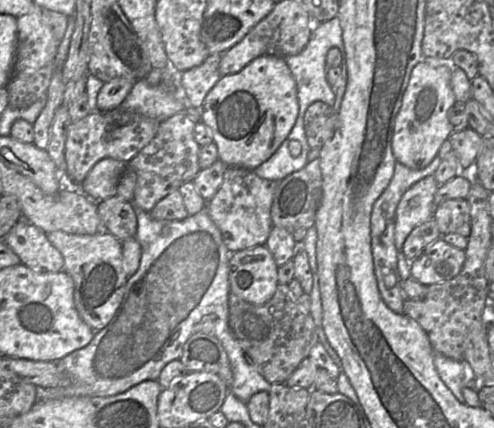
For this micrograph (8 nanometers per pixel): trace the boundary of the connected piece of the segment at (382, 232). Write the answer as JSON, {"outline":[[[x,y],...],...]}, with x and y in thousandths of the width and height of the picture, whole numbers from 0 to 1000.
{"outline":[[[885,362],[874,379],[854,397],[836,397],[808,381],[800,383],[796,411],[775,451],[759,470],[751,498],[751,586],[755,600],[757,638],[763,668],[777,708],[804,734],[818,731],[820,694],[814,678],[814,652],[806,633],[804,596],[806,584],[800,575],[798,533],[804,479],[814,456],[848,421],[877,409],[891,386],[895,371]]]}

